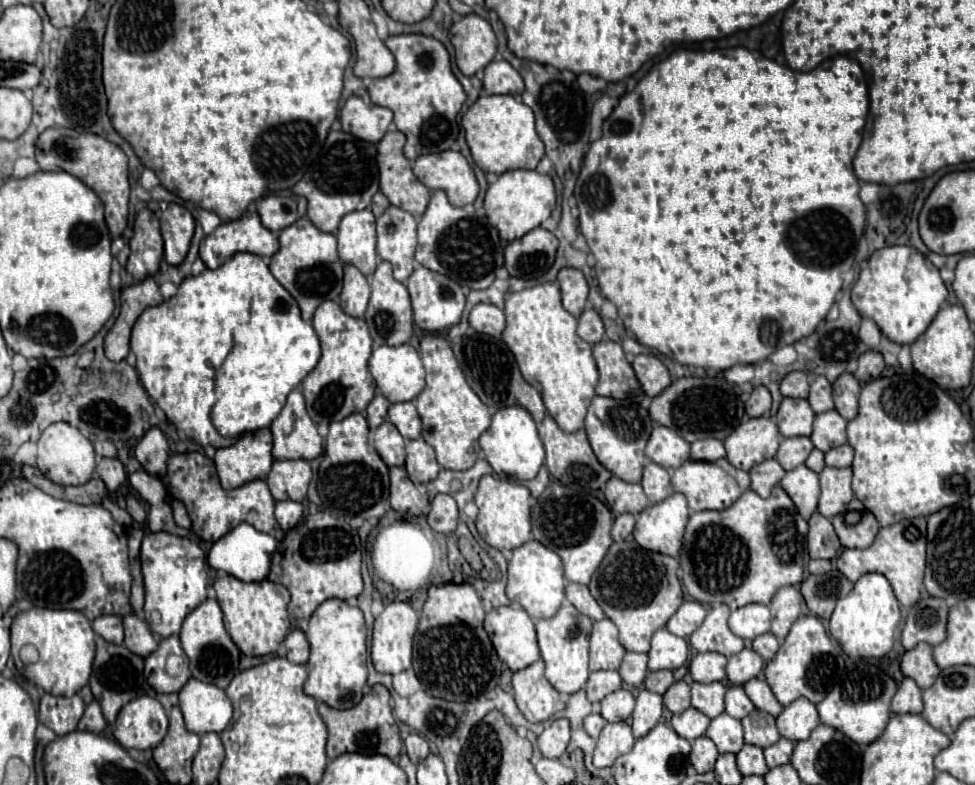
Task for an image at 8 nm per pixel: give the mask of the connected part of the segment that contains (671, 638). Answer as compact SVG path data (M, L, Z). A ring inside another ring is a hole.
M667 629L655 631L649 649L649 671L677 669L687 661L687 643L685 639L669 633Z

